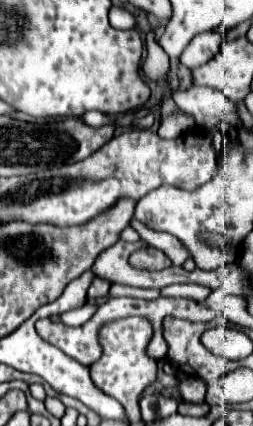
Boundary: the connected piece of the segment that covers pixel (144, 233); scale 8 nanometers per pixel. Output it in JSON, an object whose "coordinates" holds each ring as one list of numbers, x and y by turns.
{"coordinates":[[132,219,130,225,140,233,140,237,142,237,144,241,148,241,152,247,164,251,164,253,172,259,174,265,184,265,184,261,190,259,188,249,186,249,174,235,170,235,170,233,160,233,160,231,150,229,150,227,144,227,144,223,140,223,140,221,136,221,136,219]]}

